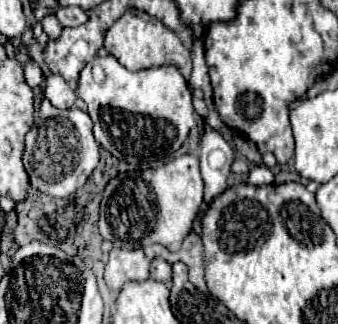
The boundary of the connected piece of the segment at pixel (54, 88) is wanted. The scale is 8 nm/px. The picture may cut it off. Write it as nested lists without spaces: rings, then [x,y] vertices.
[[[52,74],[46,78],[46,88],[44,88],[44,96],[52,102],[54,108],[58,110],[68,110],[74,106],[76,102],[76,92],[70,90],[70,86],[66,86],[66,80],[60,74]]]

